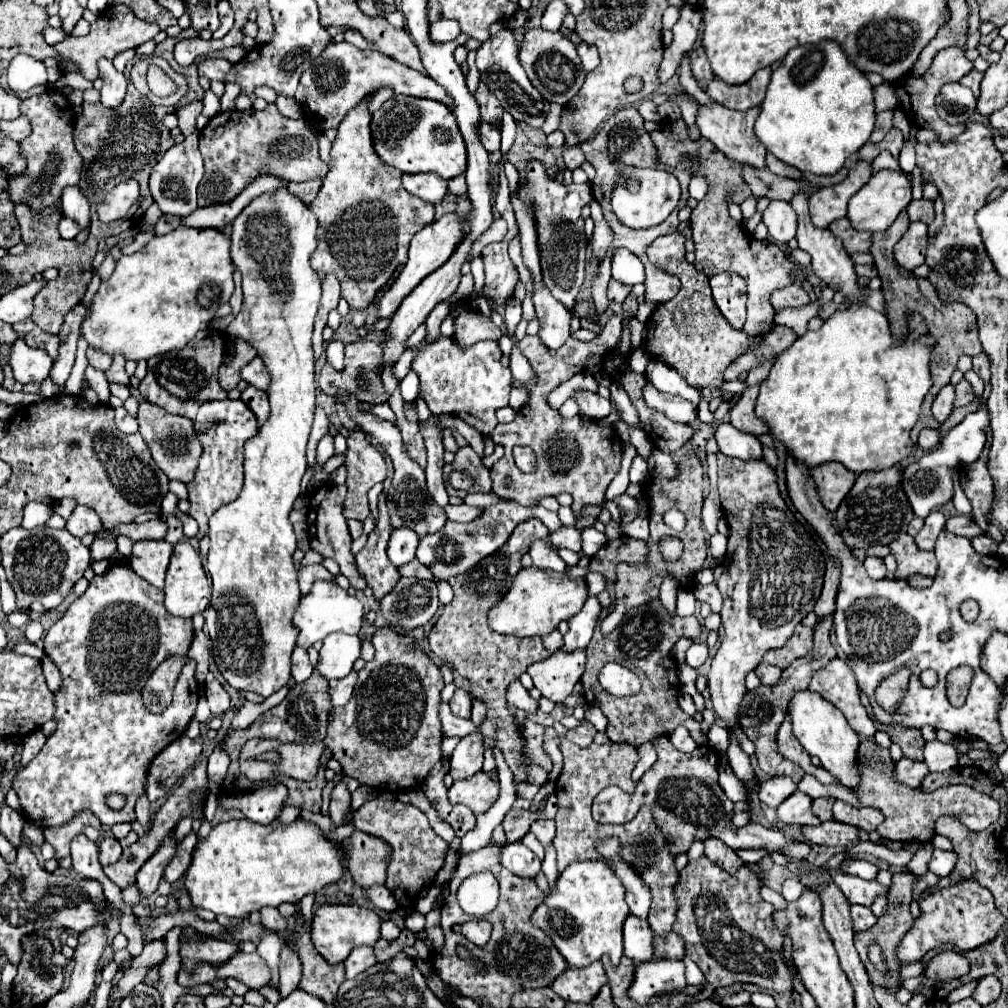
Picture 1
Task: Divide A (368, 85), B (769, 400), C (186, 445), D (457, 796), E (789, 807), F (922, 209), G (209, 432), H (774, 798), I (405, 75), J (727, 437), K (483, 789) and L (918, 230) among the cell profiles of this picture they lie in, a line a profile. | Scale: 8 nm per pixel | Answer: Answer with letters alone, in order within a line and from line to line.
A I
B
C
D K
E
F
G
H
J
L

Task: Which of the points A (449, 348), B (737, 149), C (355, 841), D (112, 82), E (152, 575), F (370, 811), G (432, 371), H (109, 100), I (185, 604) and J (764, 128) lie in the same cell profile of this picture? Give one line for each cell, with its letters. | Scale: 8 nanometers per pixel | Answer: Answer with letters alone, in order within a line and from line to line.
A G
B
C
D H
E
F
I
J

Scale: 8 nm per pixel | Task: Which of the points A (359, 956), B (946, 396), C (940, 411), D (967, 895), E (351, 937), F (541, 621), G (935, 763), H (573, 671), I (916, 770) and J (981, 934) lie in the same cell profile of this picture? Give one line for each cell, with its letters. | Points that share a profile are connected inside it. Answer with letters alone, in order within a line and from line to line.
A
B C
D J
E
F
G
H
I

